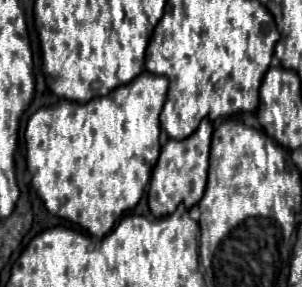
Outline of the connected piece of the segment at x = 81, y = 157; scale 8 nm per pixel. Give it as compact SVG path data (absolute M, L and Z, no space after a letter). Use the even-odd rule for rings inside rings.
M142 71L126 85L112 89L104 97L94 97L88 103L58 101L54 107L38 109L26 125L26 165L32 175L32 187L44 201L46 209L62 219L76 223L94 237L104 237L116 221L132 209L150 179L150 171L160 155L160 111L166 101L168 79Z

